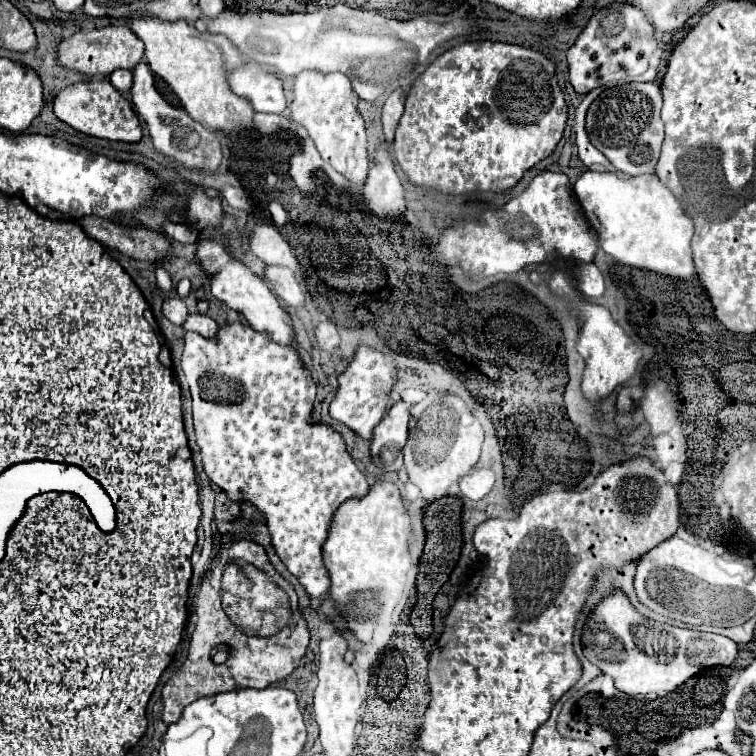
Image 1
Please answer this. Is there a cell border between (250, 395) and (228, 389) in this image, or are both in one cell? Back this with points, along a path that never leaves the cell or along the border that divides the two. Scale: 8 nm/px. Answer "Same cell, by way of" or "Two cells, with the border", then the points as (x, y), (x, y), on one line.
Same cell, by way of (239, 393)

